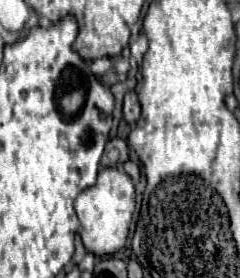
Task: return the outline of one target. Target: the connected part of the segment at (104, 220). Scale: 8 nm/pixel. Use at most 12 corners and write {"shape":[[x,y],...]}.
{"shape":[[121,168],[99,170],[75,200],[87,252],[125,246],[135,188]]}

